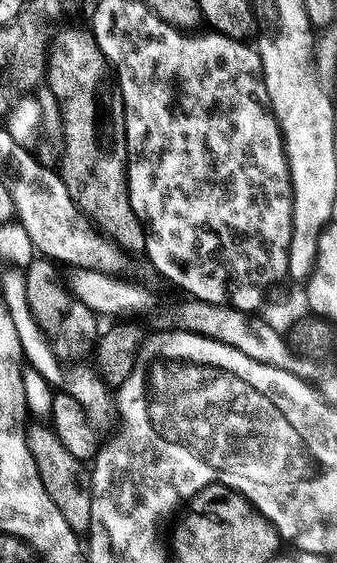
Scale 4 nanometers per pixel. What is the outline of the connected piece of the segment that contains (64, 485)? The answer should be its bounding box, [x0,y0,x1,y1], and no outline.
[24,423,93,534]

